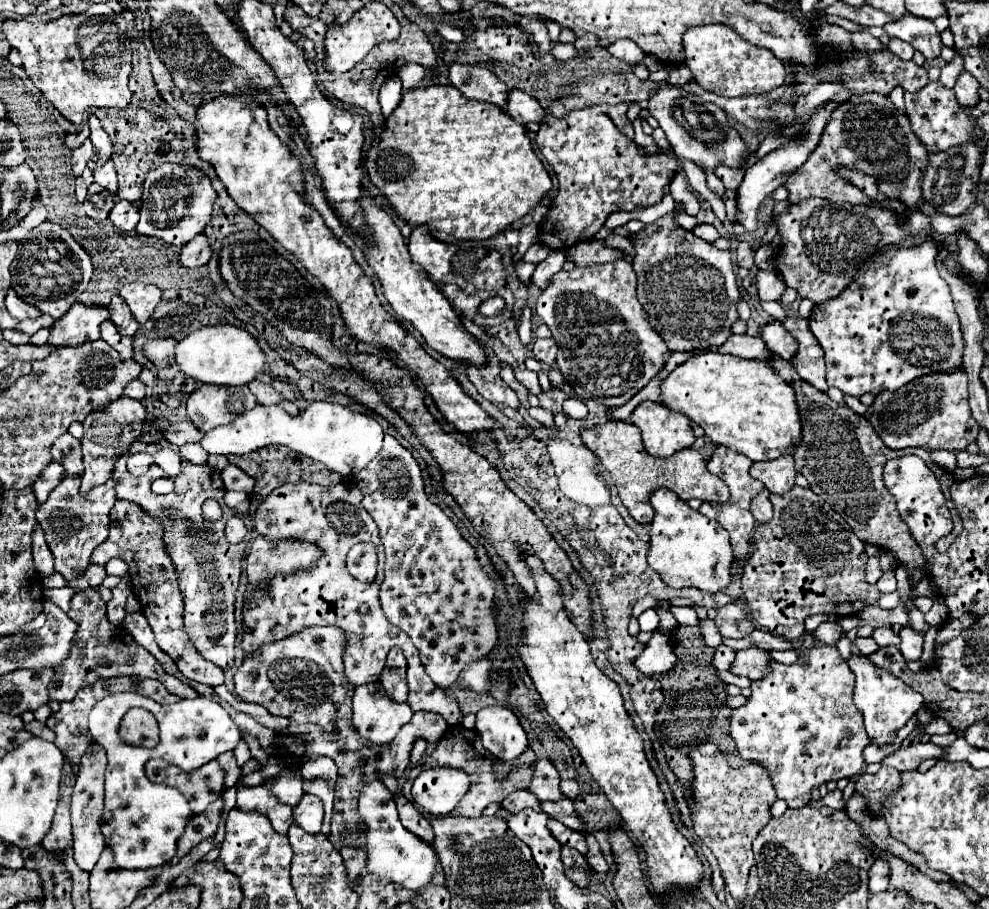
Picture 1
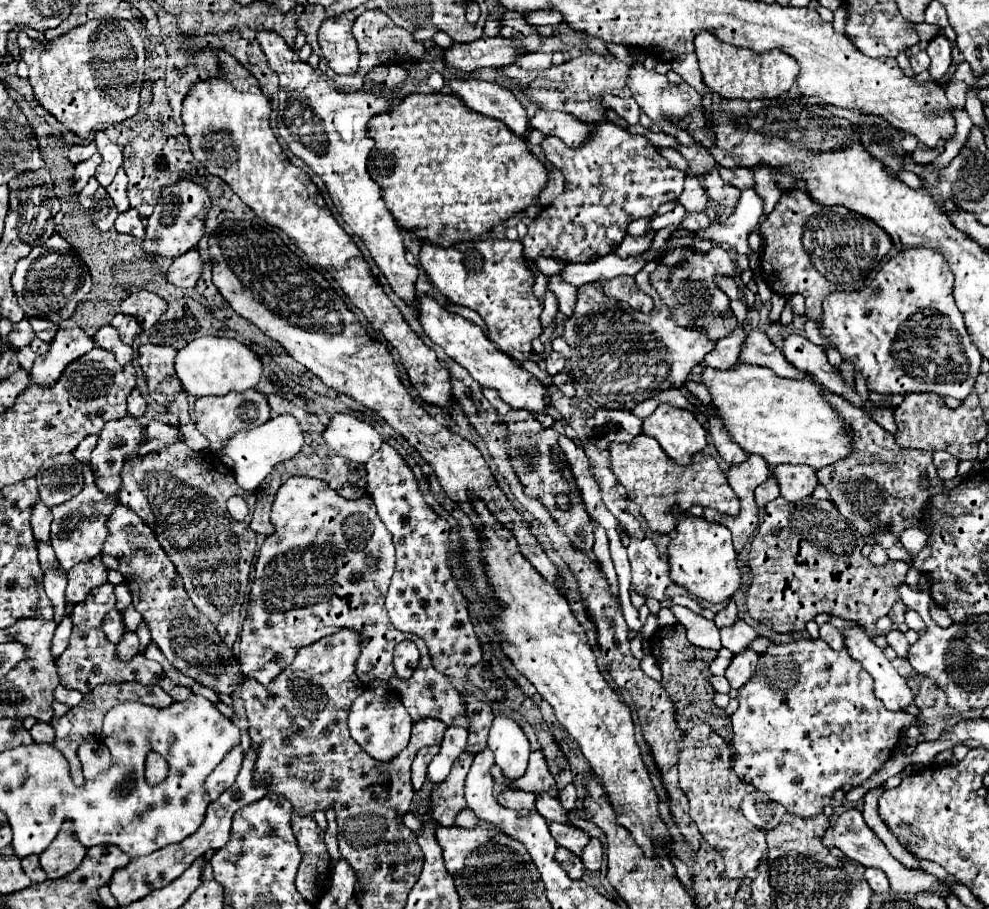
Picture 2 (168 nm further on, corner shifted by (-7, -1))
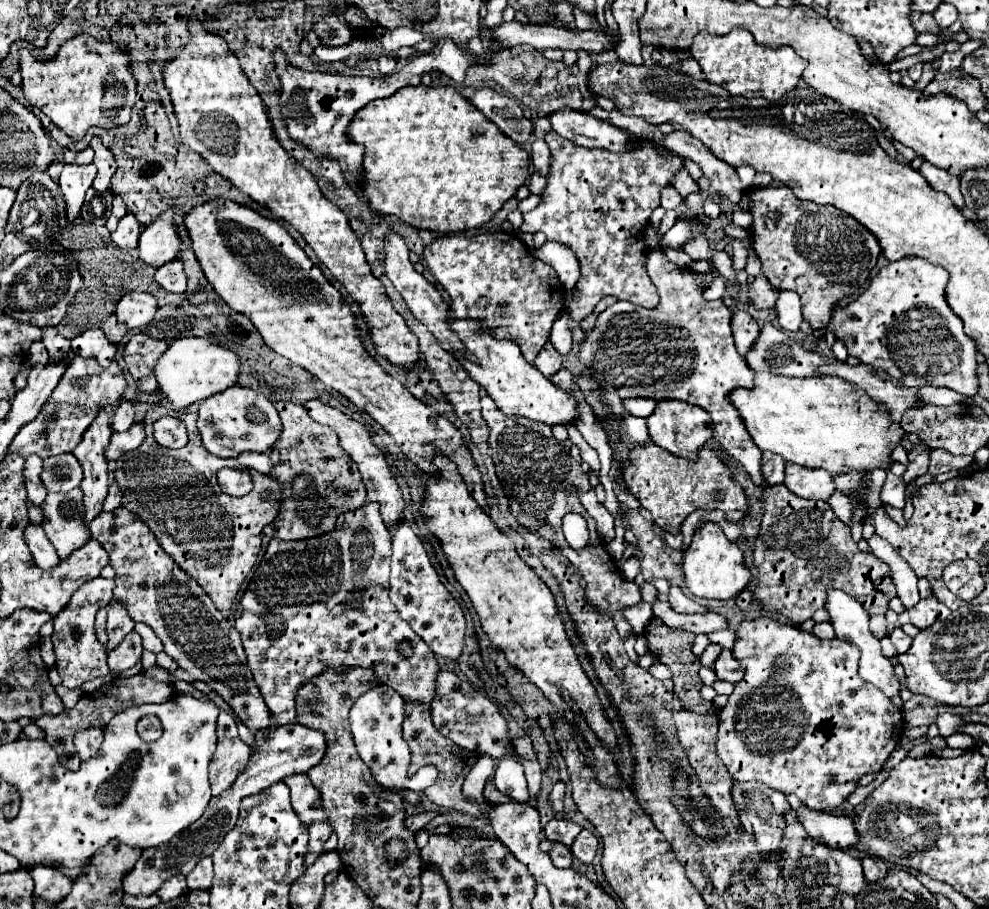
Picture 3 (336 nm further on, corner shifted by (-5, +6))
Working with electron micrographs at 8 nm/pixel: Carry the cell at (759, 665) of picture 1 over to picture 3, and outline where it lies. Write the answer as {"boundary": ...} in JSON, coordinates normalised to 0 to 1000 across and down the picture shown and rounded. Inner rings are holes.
{"boundary":[[[731,715],[727,719],[727,724],[723,726],[723,733],[721,733],[723,741],[727,748],[735,748],[735,750],[741,750],[745,752],[751,744],[753,744],[753,735],[749,733],[749,728],[741,722],[739,715]]]}

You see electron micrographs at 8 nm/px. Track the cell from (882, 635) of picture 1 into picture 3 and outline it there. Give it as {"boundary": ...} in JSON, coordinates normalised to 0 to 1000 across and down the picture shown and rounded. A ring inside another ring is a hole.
{"boundary":[[[905,691],[905,693],[899,697],[899,702],[901,702],[901,706],[905,708],[905,713],[907,713],[909,719],[917,717],[919,711],[921,711],[921,702],[919,702],[911,691]]]}

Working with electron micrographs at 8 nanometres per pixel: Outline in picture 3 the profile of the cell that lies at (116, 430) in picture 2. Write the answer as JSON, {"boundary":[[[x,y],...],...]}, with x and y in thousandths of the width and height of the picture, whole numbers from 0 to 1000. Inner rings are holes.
{"boundary":[[[114,528],[112,535],[110,535],[110,543],[108,543],[108,550],[106,550],[106,554],[104,554],[104,561],[110,563],[110,561],[120,559],[120,557],[122,557],[122,550],[124,550],[124,543],[122,543],[118,530]]]}

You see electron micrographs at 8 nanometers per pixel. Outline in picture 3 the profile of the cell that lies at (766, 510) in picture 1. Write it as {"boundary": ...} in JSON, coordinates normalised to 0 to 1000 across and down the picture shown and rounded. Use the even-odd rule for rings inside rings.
{"boundary":[[[778,497],[771,499],[769,521],[771,521],[774,532],[790,532],[792,530],[792,517],[794,517],[794,506],[790,502],[782,502]]]}

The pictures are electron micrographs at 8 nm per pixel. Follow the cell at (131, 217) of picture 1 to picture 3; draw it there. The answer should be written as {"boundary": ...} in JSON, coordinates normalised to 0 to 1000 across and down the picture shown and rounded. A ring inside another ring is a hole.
{"boundary":[[[130,233],[126,235],[120,246],[118,246],[118,253],[112,257],[114,266],[126,275],[134,275],[139,273],[139,260],[143,257],[143,246],[139,244],[139,240]]]}

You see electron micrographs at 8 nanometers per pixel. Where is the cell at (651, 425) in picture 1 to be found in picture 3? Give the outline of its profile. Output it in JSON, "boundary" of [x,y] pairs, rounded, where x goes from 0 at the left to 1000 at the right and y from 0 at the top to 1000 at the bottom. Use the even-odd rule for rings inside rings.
{"boundary":[[[668,440],[664,442],[664,449],[658,458],[654,458],[654,471],[656,471],[656,480],[658,484],[672,493],[674,497],[689,502],[689,504],[697,504],[703,506],[705,497],[711,493],[711,488],[719,482],[719,458],[701,444],[695,442],[687,442],[687,440]]]}

